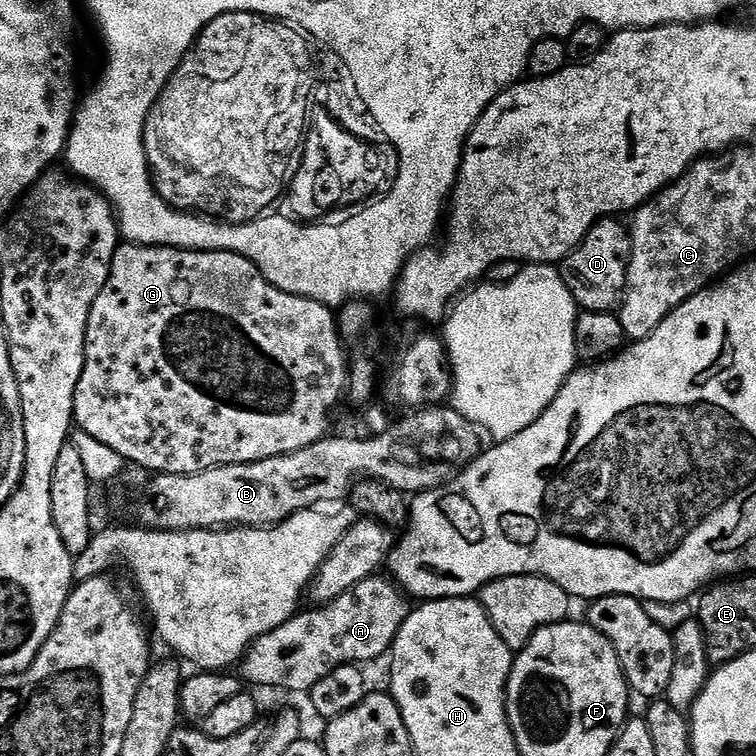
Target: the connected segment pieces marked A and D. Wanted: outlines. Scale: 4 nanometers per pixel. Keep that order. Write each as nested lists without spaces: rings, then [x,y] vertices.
[[[377,574],[358,582],[358,586],[346,590],[346,594],[334,598],[329,604],[312,606],[309,612],[304,611],[297,611],[282,626],[262,634],[262,638],[248,647],[242,657],[242,676],[247,683],[249,680],[260,688],[285,688],[288,692],[308,694],[314,686],[318,686],[318,682],[322,682],[322,678],[326,678],[326,674],[330,674],[330,670],[338,670],[338,666],[367,665],[367,660],[376,660],[391,649],[398,630],[408,617],[410,600],[387,575]]]
[[[605,218],[598,221],[598,223],[593,226],[590,231],[586,234],[586,238],[583,242],[574,249],[574,251],[566,257],[564,261],[559,265],[560,273],[562,278],[566,282],[566,286],[570,290],[570,294],[575,298],[577,305],[581,309],[587,310],[589,312],[610,312],[613,311],[623,301],[624,299],[624,287],[628,285],[628,263],[630,262],[630,254],[632,253],[632,233],[630,231],[629,225],[627,223],[619,224],[619,219],[616,218]]]

